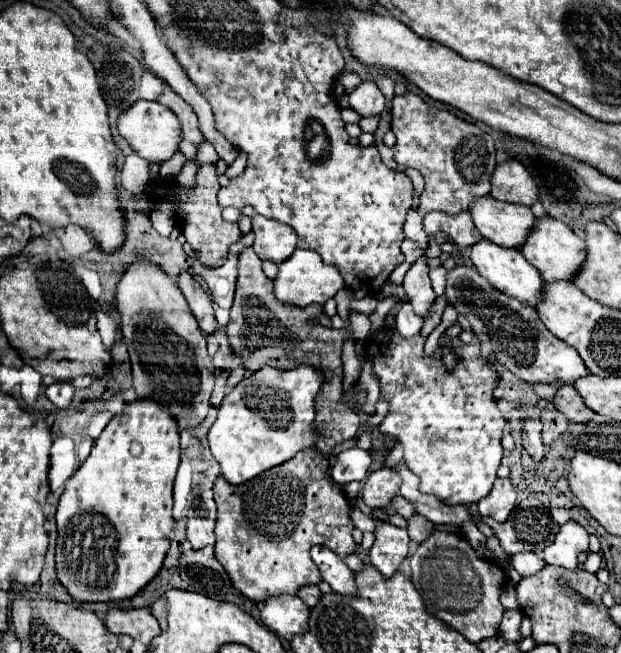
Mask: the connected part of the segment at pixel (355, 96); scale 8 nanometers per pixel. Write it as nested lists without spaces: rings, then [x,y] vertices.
[[[363,82],[347,98],[349,98],[351,108],[357,114],[361,114],[363,118],[365,116],[377,116],[385,108],[385,98],[383,98],[383,94],[375,82]]]

